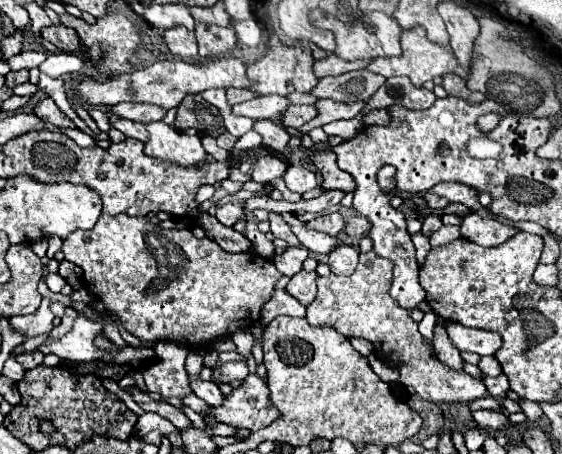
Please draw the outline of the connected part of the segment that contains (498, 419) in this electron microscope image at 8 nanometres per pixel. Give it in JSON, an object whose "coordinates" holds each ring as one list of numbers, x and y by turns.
{"coordinates":[[494,410,472,412,472,418,484,430,502,430,502,428,506,428,510,424,510,420,508,420,508,416,504,412,494,412]]}

